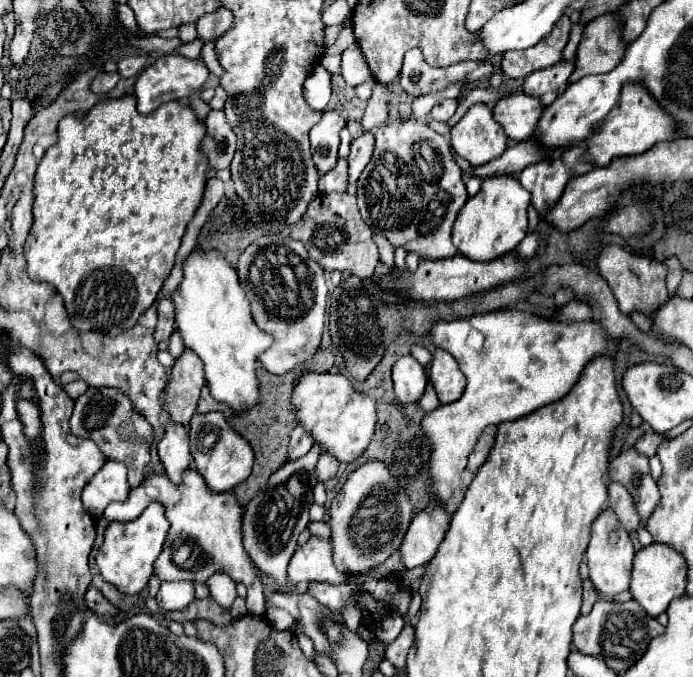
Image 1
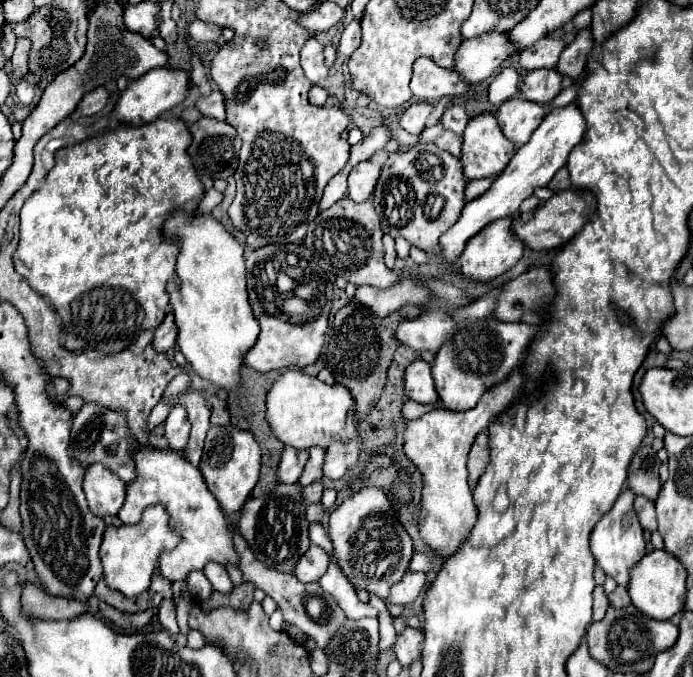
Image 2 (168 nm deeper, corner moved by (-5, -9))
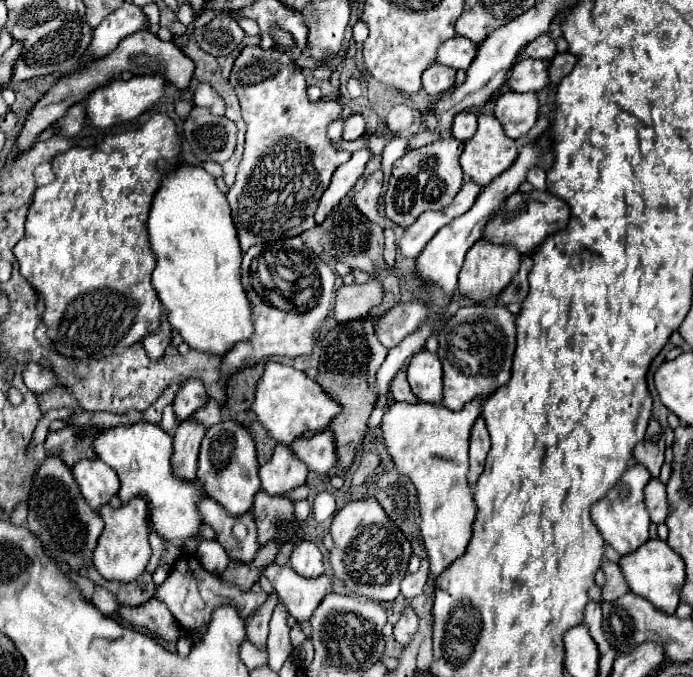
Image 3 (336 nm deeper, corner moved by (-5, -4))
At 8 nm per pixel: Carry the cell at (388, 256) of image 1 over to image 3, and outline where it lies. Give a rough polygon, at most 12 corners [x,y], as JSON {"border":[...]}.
{"border":[[386,229],[384,261],[386,265],[394,265],[396,243],[394,231]]}

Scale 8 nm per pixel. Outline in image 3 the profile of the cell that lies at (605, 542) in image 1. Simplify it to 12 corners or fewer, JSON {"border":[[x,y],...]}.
{"border":[[632,465],[600,501],[592,521],[620,555],[648,541],[644,487]]}

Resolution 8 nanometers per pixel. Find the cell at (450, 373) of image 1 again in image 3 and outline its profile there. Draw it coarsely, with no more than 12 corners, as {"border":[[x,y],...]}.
{"border":[[468,305],[438,333],[442,405],[508,383],[516,347],[504,305]]}

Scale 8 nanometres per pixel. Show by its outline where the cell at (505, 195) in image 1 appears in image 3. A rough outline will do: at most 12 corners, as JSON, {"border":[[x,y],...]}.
{"border":[[480,239],[466,253],[458,291],[482,305],[520,269],[514,247]]}

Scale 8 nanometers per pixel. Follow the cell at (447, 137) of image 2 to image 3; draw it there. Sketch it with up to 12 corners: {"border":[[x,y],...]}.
{"border":[[424,131],[410,137],[409,149],[436,141],[432,132]]}

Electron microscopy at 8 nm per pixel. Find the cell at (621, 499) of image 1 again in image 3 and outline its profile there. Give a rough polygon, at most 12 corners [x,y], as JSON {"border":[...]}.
{"border":[[652,479],[646,493],[652,523],[670,513],[666,485]]}

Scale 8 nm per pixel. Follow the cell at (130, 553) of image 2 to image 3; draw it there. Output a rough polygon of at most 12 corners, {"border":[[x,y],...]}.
{"border":[[146,501],[100,507],[94,565],[134,581],[152,555]]}

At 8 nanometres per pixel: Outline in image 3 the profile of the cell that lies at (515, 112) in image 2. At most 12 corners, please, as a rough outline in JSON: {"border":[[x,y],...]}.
{"border":[[502,93],[494,117],[510,139],[538,117],[536,93]]}

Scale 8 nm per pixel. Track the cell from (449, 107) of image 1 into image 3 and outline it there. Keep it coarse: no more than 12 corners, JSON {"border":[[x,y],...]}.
{"border":[[462,111],[454,119],[452,135],[468,141],[476,133],[478,117]]}

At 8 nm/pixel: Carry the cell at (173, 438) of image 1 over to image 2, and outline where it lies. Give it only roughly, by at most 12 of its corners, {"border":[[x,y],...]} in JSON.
{"border":[[184,408],[168,414],[166,438],[170,450],[184,454],[190,422]]}

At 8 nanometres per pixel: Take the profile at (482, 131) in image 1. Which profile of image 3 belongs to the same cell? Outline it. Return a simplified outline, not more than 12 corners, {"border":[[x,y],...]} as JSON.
{"border":[[480,115],[460,165],[486,187],[516,157],[494,115]]}

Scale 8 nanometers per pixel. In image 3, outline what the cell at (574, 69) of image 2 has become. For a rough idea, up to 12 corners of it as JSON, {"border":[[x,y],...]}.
{"border":[[558,53],[550,61],[550,85],[560,83],[576,57],[572,53]]}

